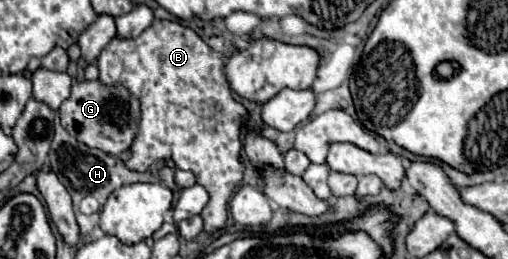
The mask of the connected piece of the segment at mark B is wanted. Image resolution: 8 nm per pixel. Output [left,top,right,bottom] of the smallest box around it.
[98,19,248,231]

